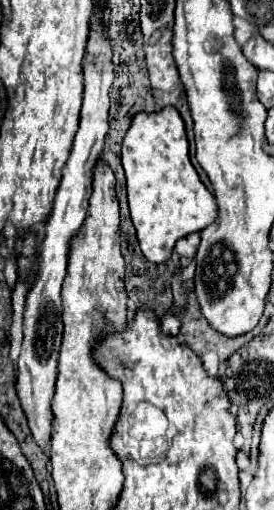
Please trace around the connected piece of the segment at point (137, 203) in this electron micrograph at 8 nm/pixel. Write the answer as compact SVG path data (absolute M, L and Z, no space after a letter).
M167 107L155 113L135 115L123 139L121 159L139 247L149 261L165 263L171 257L177 239L203 231L217 217L217 201L201 183L189 161L189 143L179 111Z

